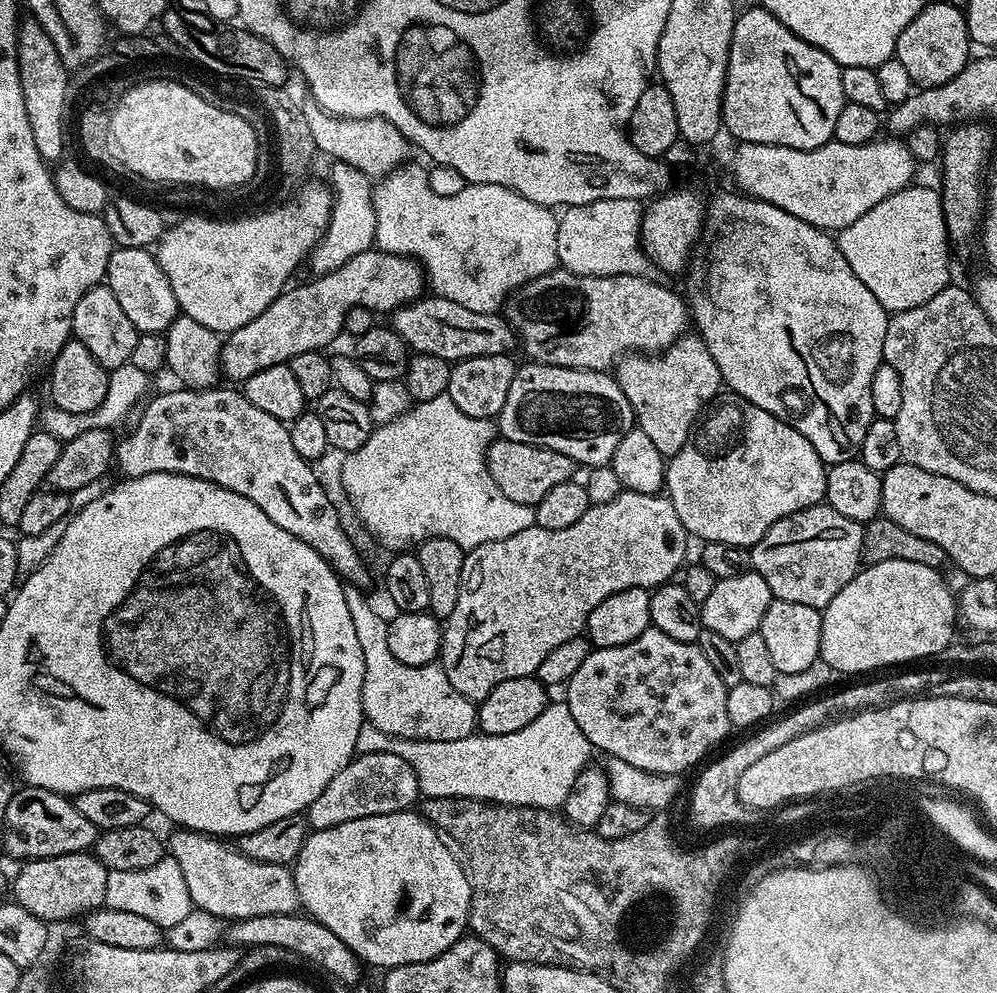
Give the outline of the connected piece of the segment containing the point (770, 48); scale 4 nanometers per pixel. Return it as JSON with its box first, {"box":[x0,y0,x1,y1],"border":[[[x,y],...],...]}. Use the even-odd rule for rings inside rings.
{"box":[722,6,845,152],"border":[[[753,6],[753,8],[748,8],[745,12],[741,11],[737,15],[734,34],[730,42],[730,54],[728,55],[728,77],[724,83],[724,111],[722,113],[723,127],[730,135],[737,136],[737,141],[746,144],[786,146],[787,148],[806,150],[807,152],[815,148],[821,148],[821,146],[832,140],[834,126],[838,122],[838,114],[842,114],[845,103],[844,91],[842,90],[842,69],[837,60],[830,58],[830,54],[826,54],[818,46],[798,38],[798,34],[791,32],[785,24],[780,22],[774,14],[767,12],[765,8]]]}

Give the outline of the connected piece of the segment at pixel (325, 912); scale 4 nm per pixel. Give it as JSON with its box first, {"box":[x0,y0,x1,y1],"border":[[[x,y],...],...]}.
{"box":[294,810,474,970],"border":[[[409,810],[406,812],[391,812],[390,814],[374,814],[366,818],[354,818],[354,822],[342,822],[333,828],[327,828],[321,832],[313,831],[304,844],[304,849],[294,861],[294,875],[296,878],[296,889],[300,891],[300,903],[311,915],[329,928],[352,952],[360,957],[361,961],[378,964],[382,970],[397,968],[403,964],[417,964],[434,959],[442,954],[454,942],[458,942],[465,935],[468,928],[468,915],[472,912],[472,901],[474,891],[460,860],[448,849],[444,842],[445,837],[441,835],[435,824],[425,818],[419,811]]]}

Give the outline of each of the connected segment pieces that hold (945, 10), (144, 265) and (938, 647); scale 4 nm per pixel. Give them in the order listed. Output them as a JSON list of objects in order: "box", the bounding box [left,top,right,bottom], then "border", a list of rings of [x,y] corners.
[{"box":[895,2,970,88],"border":[[[930,2],[902,30],[896,43],[895,60],[902,62],[910,73],[913,85],[920,88],[937,88],[940,84],[950,82],[950,78],[962,71],[970,62],[968,56],[970,37],[968,34],[968,18],[964,8],[955,8],[946,2]]]},{"box":[106,247,178,333],"border":[[[113,247],[106,262],[106,287],[118,298],[118,306],[126,313],[126,318],[134,322],[137,333],[167,333],[178,315],[178,305],[174,290],[162,270],[159,260],[147,248]]]},{"box":[822,560,958,674],"border":[[[902,560],[878,561],[877,564],[869,563],[867,566],[861,567],[858,575],[854,577],[846,586],[842,586],[842,590],[838,590],[838,594],[834,596],[831,602],[822,609],[822,628],[824,630],[824,646],[822,649],[822,659],[829,665],[833,673],[838,672],[868,672],[864,674],[872,674],[877,670],[888,670],[891,664],[900,664],[896,666],[908,666],[911,660],[924,660],[927,656],[940,656],[944,654],[954,643],[952,631],[955,630],[958,620],[957,597],[948,588],[945,577],[939,571],[930,566],[924,566],[921,563]]]}]

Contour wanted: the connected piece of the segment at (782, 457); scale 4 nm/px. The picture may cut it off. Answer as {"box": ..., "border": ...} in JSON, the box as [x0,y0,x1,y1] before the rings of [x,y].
{"box":[666,403,828,549],"border":[[[735,403],[713,407],[703,417],[687,446],[667,461],[666,490],[693,537],[701,536],[704,542],[713,540],[751,549],[763,538],[766,530],[774,526],[774,522],[821,503],[825,499],[828,473],[818,450],[814,450],[814,446],[810,446],[810,442],[806,442],[806,438],[802,438],[802,434],[785,420],[753,404]]]}

